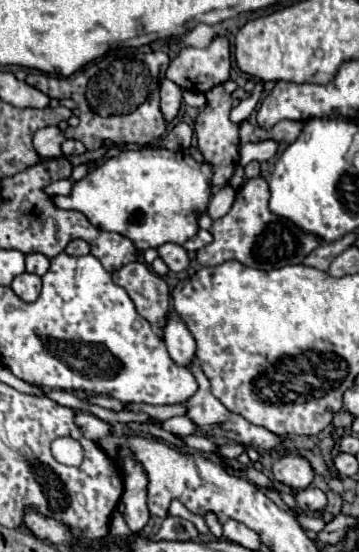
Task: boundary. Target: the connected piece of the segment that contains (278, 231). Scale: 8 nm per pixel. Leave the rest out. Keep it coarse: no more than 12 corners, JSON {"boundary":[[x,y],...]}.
{"boundary":[[247,180],[213,222],[201,266],[301,264],[319,236],[273,214],[267,180]]}

